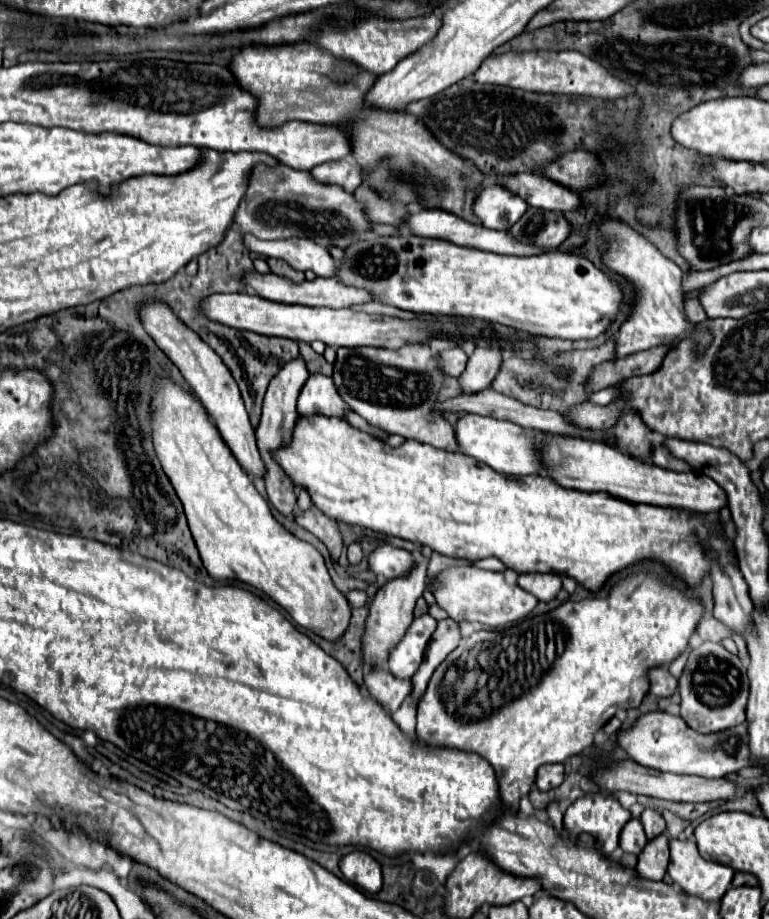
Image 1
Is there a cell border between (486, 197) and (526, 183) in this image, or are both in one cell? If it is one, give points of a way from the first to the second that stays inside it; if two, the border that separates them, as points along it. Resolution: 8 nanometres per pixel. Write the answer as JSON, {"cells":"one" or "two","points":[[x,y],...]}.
{"cells":"two","points":[[492,183],[504,186],[513,194],[517,194],[517,196],[520,196],[527,202],[528,207]]}

